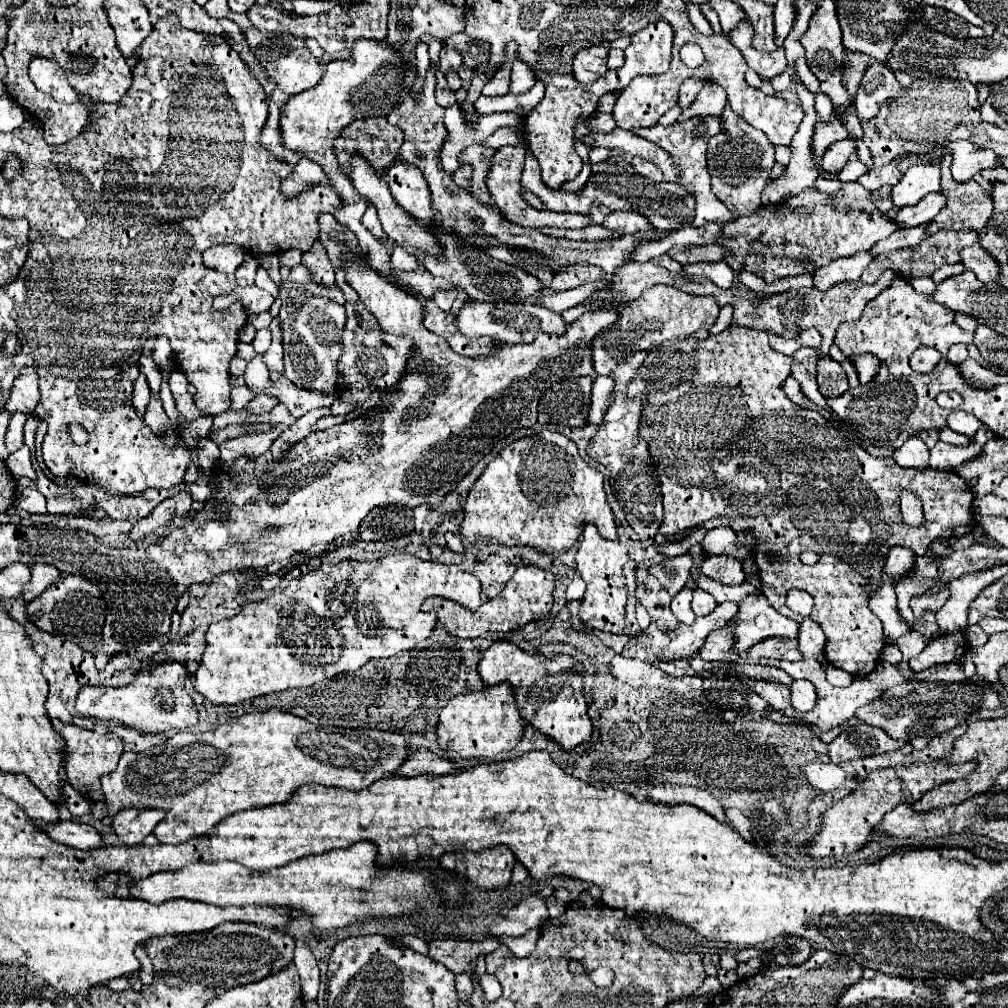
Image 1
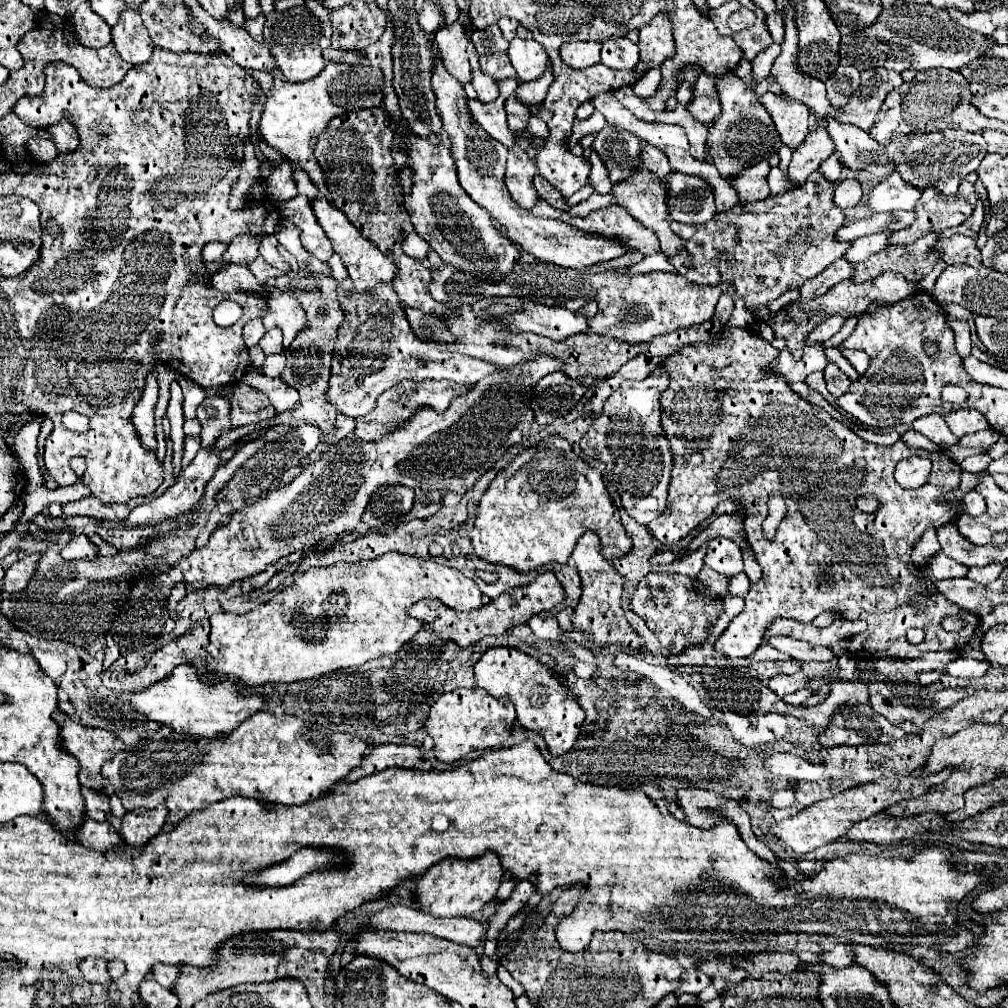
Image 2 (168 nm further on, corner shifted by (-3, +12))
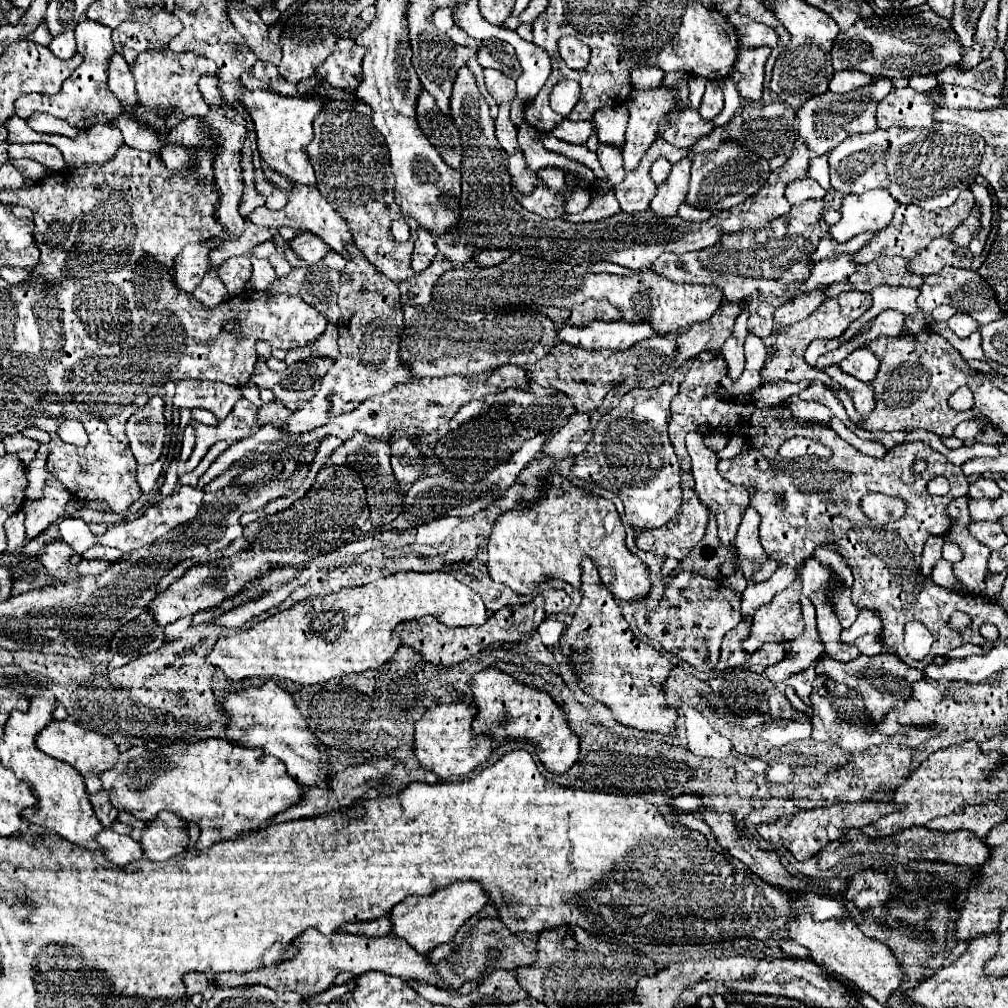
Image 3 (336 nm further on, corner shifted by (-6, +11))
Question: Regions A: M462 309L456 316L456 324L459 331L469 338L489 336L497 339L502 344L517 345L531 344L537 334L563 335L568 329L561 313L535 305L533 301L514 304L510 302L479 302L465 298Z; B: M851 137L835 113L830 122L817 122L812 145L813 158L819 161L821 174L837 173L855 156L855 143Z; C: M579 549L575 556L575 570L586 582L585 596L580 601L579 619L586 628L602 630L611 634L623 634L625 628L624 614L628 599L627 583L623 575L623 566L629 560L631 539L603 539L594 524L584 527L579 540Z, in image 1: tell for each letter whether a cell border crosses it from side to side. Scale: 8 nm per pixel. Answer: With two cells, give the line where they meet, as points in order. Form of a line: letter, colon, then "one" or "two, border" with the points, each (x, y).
A: one
B: two, border (850, 139), (834, 141), (821, 155), (819, 162)
C: one

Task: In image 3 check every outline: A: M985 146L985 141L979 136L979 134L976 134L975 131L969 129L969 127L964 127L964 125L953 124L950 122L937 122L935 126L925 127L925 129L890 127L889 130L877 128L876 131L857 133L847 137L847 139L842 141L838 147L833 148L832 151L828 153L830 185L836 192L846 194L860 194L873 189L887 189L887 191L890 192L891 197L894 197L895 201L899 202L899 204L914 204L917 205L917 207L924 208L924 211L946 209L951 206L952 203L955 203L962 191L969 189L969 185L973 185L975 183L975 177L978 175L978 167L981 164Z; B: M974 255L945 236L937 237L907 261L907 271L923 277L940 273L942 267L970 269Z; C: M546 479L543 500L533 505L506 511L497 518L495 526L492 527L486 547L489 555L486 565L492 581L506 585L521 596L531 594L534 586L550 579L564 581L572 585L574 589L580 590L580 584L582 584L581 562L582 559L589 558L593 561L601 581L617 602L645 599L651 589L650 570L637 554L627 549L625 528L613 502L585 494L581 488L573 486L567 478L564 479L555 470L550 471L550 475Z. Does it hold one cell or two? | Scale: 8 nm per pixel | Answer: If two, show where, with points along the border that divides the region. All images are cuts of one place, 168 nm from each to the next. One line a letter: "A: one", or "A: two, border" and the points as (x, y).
A: one
B: one
C: one

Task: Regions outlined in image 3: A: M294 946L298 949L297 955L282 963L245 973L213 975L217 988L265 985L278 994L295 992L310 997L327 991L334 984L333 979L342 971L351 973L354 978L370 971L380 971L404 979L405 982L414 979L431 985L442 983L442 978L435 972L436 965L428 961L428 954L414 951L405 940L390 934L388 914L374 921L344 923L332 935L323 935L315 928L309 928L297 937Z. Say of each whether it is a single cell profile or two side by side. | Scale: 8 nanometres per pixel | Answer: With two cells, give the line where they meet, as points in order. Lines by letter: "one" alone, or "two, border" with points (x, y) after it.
A: two, border (339, 930), (364, 936), (383, 936), (389, 934)

